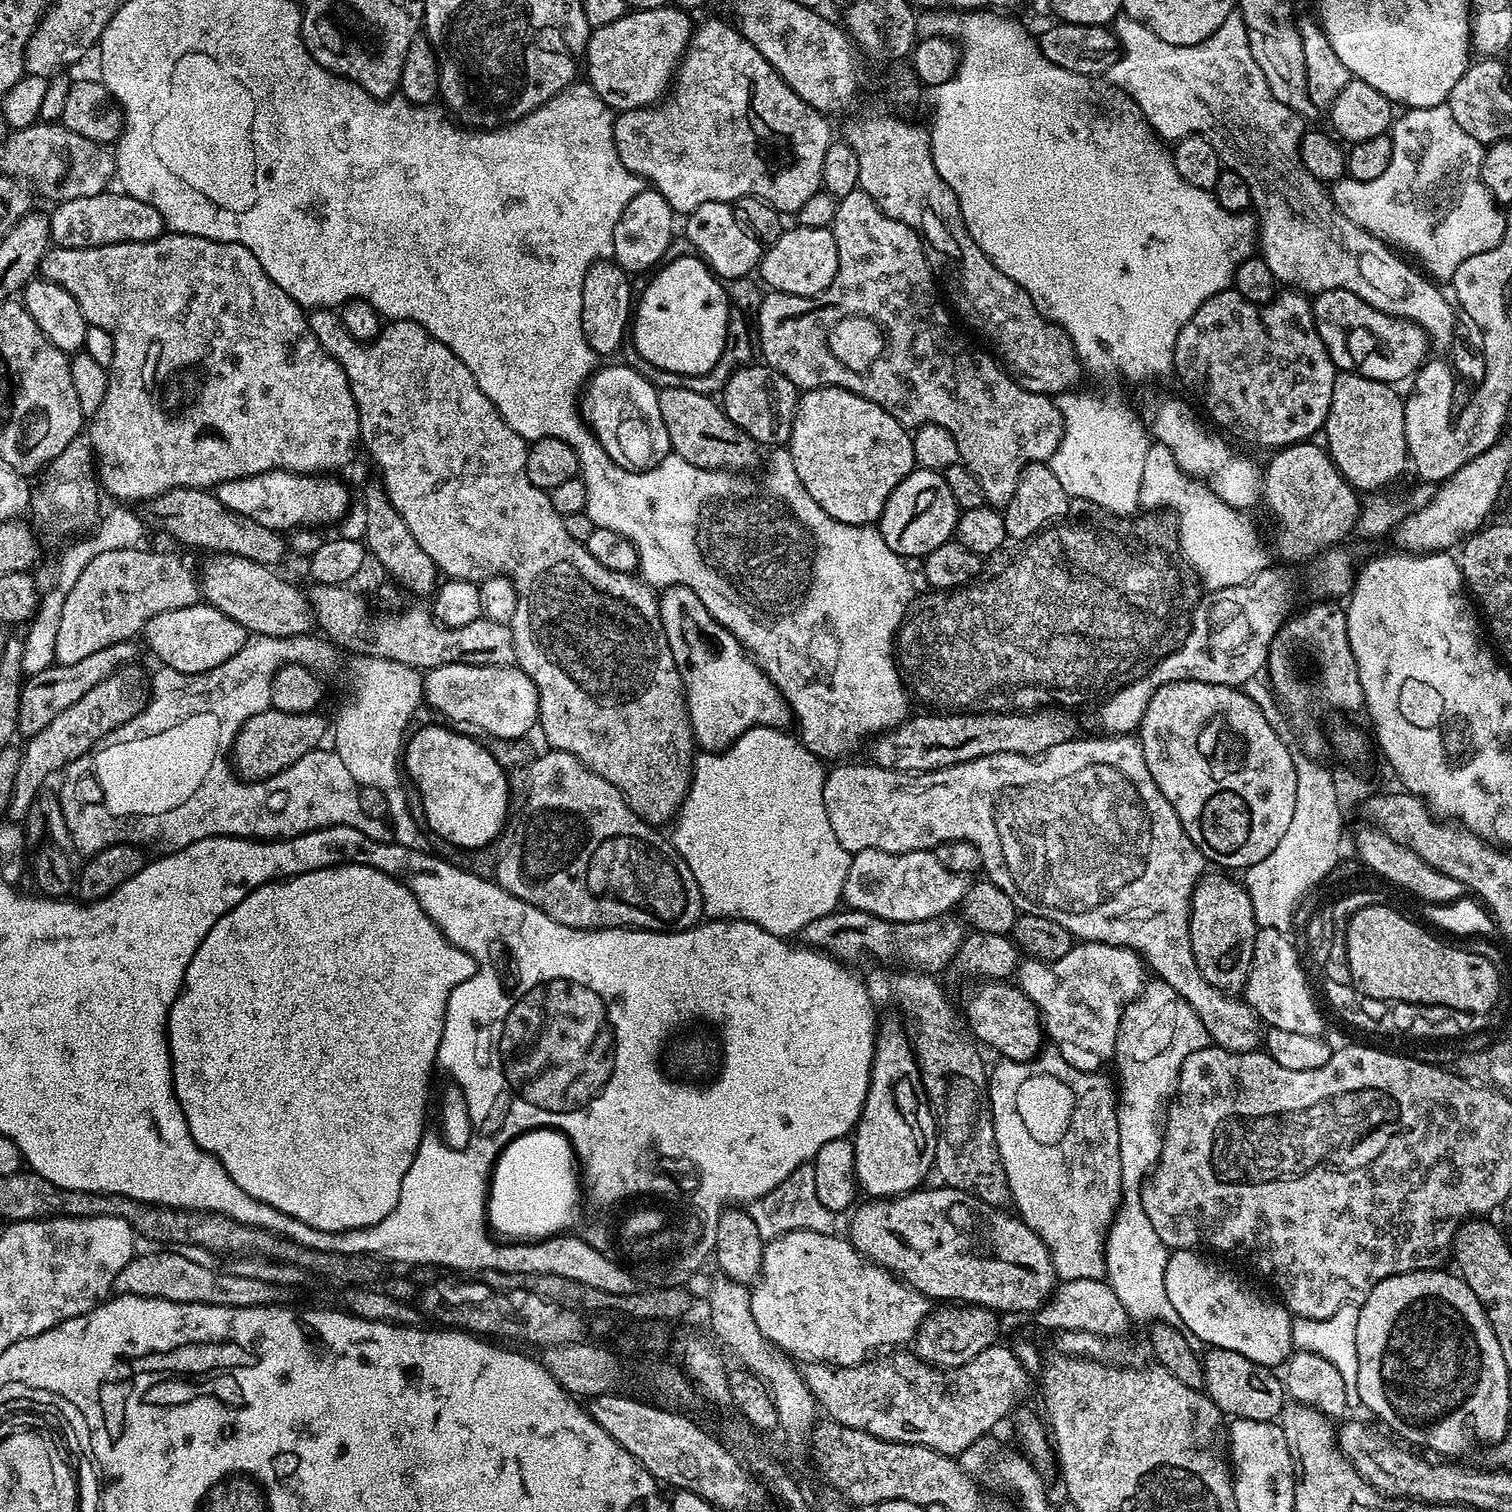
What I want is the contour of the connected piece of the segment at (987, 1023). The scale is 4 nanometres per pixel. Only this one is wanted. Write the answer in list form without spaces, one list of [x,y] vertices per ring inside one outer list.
[[[980,982],[968,996],[962,1010],[968,1032],[981,1045],[989,1044],[1006,1060],[1035,1060],[1042,1040],[1040,1013],[1026,998],[1024,991],[1012,982]]]

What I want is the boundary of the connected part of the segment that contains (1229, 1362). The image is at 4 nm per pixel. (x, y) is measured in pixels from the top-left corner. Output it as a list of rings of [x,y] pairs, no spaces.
[[[1209,1347],[1203,1353],[1203,1391],[1220,1407],[1225,1417],[1237,1420],[1271,1420],[1279,1417],[1286,1403],[1286,1389],[1281,1377],[1264,1364],[1254,1362],[1234,1350]]]

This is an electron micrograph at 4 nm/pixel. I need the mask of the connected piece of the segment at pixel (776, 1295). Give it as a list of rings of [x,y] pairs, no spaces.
[[[791,1232],[767,1241],[762,1254],[760,1279],[751,1289],[752,1313],[760,1333],[781,1353],[792,1358],[801,1356],[804,1362],[823,1362],[838,1368],[849,1368],[863,1364],[881,1350],[896,1350],[911,1345],[920,1324],[928,1317],[930,1301],[899,1276],[873,1264],[852,1245],[851,1239],[841,1236]]]

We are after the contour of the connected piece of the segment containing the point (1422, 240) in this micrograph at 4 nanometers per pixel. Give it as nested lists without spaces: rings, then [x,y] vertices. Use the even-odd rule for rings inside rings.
[[[1447,103],[1429,108],[1410,108],[1403,114],[1405,116],[1395,117],[1390,129],[1392,157],[1385,172],[1374,178],[1374,182],[1341,178],[1331,185],[1330,195],[1336,209],[1350,218],[1350,222],[1391,245],[1400,243],[1405,253],[1413,252],[1424,263],[1423,271],[1433,281],[1448,282],[1466,258],[1474,258],[1474,254],[1482,254],[1498,246],[1504,236],[1505,213],[1480,180],[1485,145],[1470,138],[1470,134],[1454,122],[1454,114],[1450,114]]]

